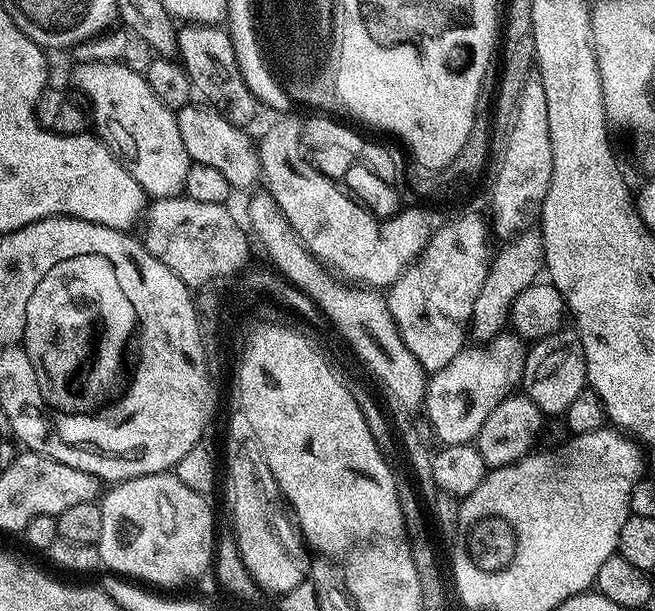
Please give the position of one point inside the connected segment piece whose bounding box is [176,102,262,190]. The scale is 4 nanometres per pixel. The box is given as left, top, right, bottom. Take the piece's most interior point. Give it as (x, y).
(210, 138)

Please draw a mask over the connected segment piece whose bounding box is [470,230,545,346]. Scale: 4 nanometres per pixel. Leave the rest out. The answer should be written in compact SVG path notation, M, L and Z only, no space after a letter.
M528 230L522 235L510 240L500 253L493 255L490 267L482 286L478 290L478 298L474 298L474 310L470 323L470 336L477 345L484 346L489 340L500 335L509 327L512 314L512 303L522 290L537 283L536 276L545 271L544 241L535 231Z

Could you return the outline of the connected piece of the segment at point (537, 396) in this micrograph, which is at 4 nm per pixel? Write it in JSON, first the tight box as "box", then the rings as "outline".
{"box":[522,327,587,418],"outline":[[[561,327],[560,331],[535,341],[527,349],[524,357],[522,388],[540,407],[541,413],[549,417],[556,418],[568,411],[570,402],[574,402],[574,398],[582,394],[587,378],[582,342],[575,327]]]}

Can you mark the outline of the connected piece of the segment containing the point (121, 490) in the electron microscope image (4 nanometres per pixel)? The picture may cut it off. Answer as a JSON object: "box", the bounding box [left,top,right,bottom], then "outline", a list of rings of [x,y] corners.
{"box":[99,471,218,590],"outline":[[[171,471],[136,476],[132,480],[121,480],[113,483],[99,501],[102,510],[102,534],[99,550],[101,565],[109,573],[119,577],[131,578],[136,582],[168,590],[175,584],[184,584],[187,580],[196,580],[204,571],[214,564],[214,549],[218,523],[212,517],[212,508],[205,497],[194,494],[190,486],[182,486],[182,482]]]}

